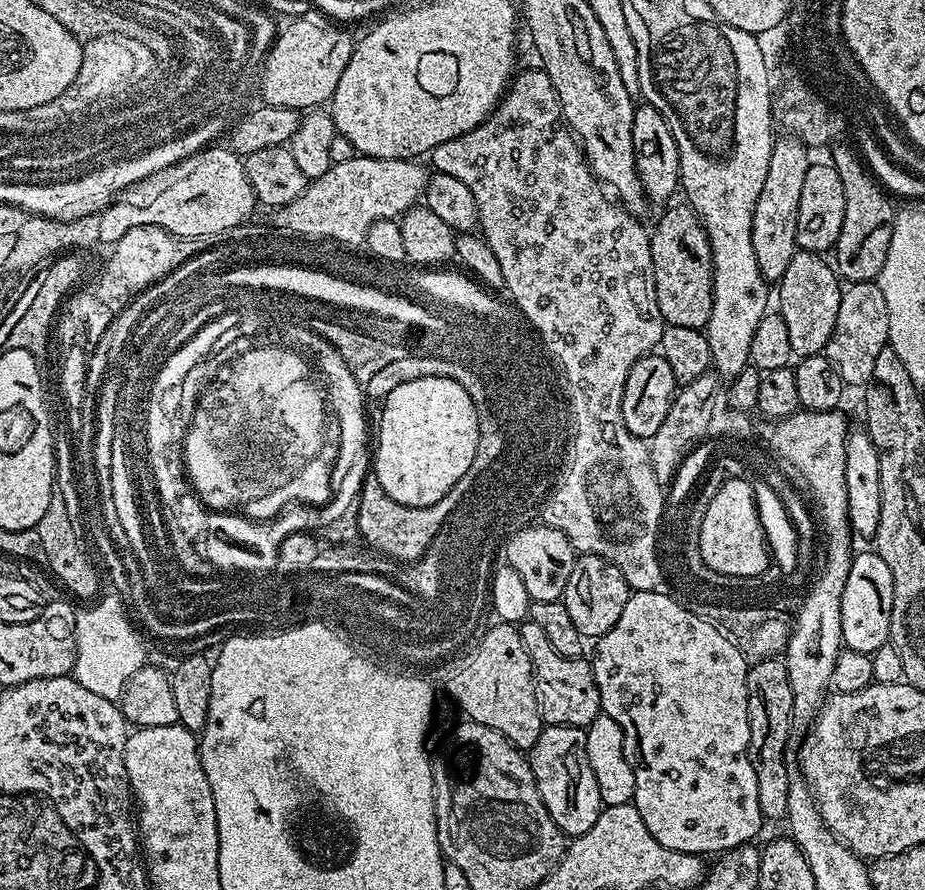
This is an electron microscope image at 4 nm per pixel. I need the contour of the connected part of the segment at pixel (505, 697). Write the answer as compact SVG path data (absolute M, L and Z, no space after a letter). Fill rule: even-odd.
M503 622L493 625L493 628L484 637L481 635L475 641L477 644L461 658L460 665L453 670L452 677L448 680L448 692L456 699L457 706L464 711L463 715L467 719L482 726L490 726L490 730L498 730L498 734L502 734L518 749L530 750L534 742L538 742L542 729L546 727L540 716L540 706L536 702L536 680L532 676L530 654L526 654L526 646L522 646L517 625Z

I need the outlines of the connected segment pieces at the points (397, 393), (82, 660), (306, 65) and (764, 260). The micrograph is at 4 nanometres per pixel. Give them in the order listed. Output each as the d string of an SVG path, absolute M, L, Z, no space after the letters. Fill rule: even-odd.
M450 377L402 382L383 402L380 441L374 444L374 474L394 502L415 508L430 506L442 499L474 462L479 432L475 402Z
M111 594L105 600L97 599L91 606L83 612L77 611L76 614L76 666L74 675L77 682L86 686L93 694L99 694L101 698L116 702L119 701L120 695L123 694L124 688L130 682L132 675L139 668L145 667L146 664L146 645L144 640L136 633L137 625L128 621L128 616L124 613L124 608L120 605L121 597Z
M310 10L306 14L289 19L288 24L276 33L276 40L272 49L268 51L267 59L262 67L262 79L258 84L258 92L264 95L263 103L274 108L294 108L297 110L316 110L331 101L334 90L338 86L338 78L342 78L342 70L352 57L354 36L347 32L347 27L323 12Z
M782 136L773 141L770 165L762 193L755 203L754 218L751 220L751 241L755 258L764 279L778 282L793 254L797 251L797 216L803 179L810 163L807 147L793 136Z

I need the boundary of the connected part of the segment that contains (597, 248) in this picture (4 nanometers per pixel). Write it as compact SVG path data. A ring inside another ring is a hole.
M535 67L528 68L525 72L517 71L513 75L507 92L500 97L495 110L481 124L474 126L474 130L458 138L450 138L450 142L442 142L437 148L433 148L430 153L430 161L432 160L433 164L431 167L437 172L445 172L458 178L470 189L470 194L474 194L474 202L478 206L480 218L479 229L490 246L490 250L494 250L494 255L498 257L498 262L502 265L504 288L512 295L511 303L534 326L538 326L540 333L546 337L548 345L551 345L552 352L560 356L560 364L564 364L564 372L568 372L568 380L572 380L572 412L575 413L576 444L572 444L572 452L567 451L566 460L556 474L555 484L542 505L543 523L554 526L554 530L562 530L562 534L566 534L566 538L572 543L577 553L586 556L601 556L614 562L614 566L622 570L632 592L655 592L661 587L662 557L658 551L658 541L662 536L666 492L658 482L656 471L652 468L647 443L634 434L630 434L630 430L626 430L626 422L622 422L622 390L626 390L626 378L630 378L630 366L634 366L638 358L655 353L659 349L660 339L666 327L662 314L658 310L658 298L654 290L652 238L649 229L647 227L644 229L636 221L639 219L633 213L629 212L623 204L610 199L601 181L597 180L592 169L588 167L572 129L564 123L564 115L560 113L558 94L550 78L544 73L543 67Z

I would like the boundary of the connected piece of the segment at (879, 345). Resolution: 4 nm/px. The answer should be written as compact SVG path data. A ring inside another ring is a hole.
M879 283L848 284L841 294L838 318L822 355L838 370L844 385L867 385L874 374L878 353L888 347L889 330L890 314L886 314L886 298L882 298Z

